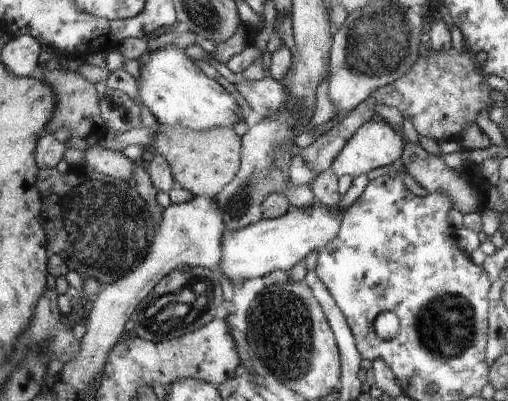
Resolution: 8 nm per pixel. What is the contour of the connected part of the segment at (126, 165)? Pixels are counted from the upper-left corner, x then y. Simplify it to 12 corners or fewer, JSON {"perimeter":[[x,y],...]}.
{"perimeter":[[96,145],[83,168],[128,181],[136,163],[124,153]]}

